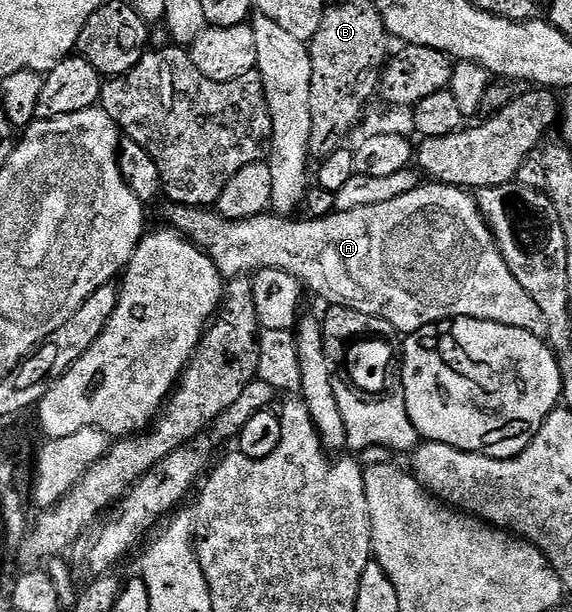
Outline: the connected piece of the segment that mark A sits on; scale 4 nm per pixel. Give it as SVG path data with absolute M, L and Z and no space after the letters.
M431 181L430 186L420 184L412 192L405 196L396 196L396 200L388 200L385 204L368 204L368 208L352 208L351 210L335 210L333 214L323 218L310 218L306 222L293 222L290 216L283 216L273 212L257 214L251 218L226 218L219 214L217 209L203 208L201 206L180 206L177 204L167 205L166 218L171 227L177 230L183 238L193 242L203 254L207 254L216 264L218 273L223 279L253 276L260 270L283 270L286 274L293 274L303 287L310 286L314 294L319 294L324 301L330 302L331 307L343 306L356 312L364 312L368 316L376 316L388 320L392 328L399 335L414 334L425 326L434 326L437 322L449 322L452 318L475 318L476 320L492 320L496 324L508 324L508 328L524 328L524 332L532 332L537 338L545 339L548 335L548 324L544 320L544 312L520 288L520 280L512 276L508 264L504 264L504 256L498 245L494 243L494 233L484 220L484 216L478 207L477 197L471 191L461 186L445 186L442 182Z

